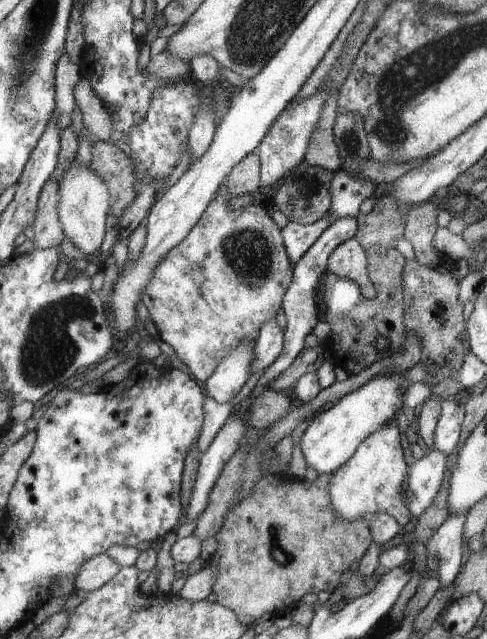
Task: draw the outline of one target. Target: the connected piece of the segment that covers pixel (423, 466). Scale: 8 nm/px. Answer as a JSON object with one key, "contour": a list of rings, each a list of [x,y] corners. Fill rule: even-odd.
{"contour":[[[435,449],[429,450],[429,453],[423,454],[419,460],[414,461],[407,476],[407,489],[413,493],[413,498],[406,505],[407,509],[410,510],[411,517],[417,517],[436,496],[442,482],[442,475],[446,470],[447,461],[446,455],[441,453],[441,450]]]}

